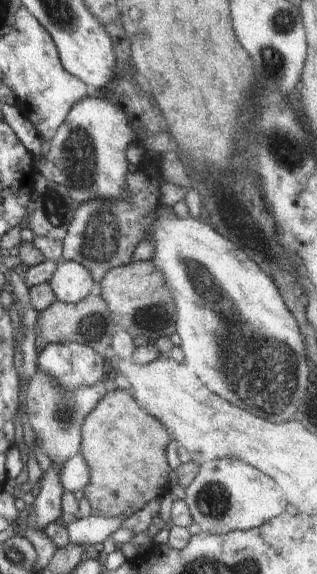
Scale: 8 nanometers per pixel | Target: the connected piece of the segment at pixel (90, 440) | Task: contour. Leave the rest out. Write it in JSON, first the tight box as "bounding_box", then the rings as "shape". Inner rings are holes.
{"bounding_box":[78,389,168,519],"shape":[[[123,389],[106,393],[81,425],[78,454],[90,468],[90,482],[83,497],[92,509],[89,516],[128,519],[147,502],[168,492],[168,434],[132,396]]]}

